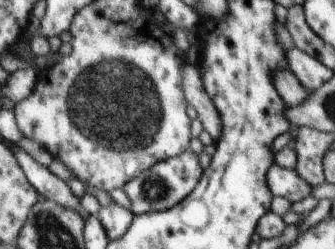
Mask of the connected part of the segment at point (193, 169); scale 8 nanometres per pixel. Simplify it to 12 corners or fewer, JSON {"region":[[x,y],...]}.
{"region":[[188,149],[157,162],[122,189],[134,215],[182,202],[202,175]]}

